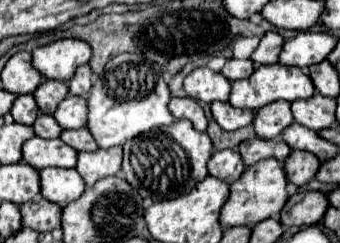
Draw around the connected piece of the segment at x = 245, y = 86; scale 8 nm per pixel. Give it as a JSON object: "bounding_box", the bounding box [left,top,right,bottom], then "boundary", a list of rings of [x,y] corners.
{"bounding_box":[229,64,315,112],"boundary":[[[267,64],[267,66],[257,66],[255,72],[249,78],[243,80],[235,80],[231,82],[231,94],[229,94],[229,102],[235,108],[249,108],[253,112],[257,112],[259,108],[263,108],[265,104],[277,102],[277,100],[287,100],[287,102],[295,102],[295,100],[305,100],[315,94],[315,88],[311,84],[311,78],[307,76],[305,70],[301,68],[285,68],[281,64]]]}

